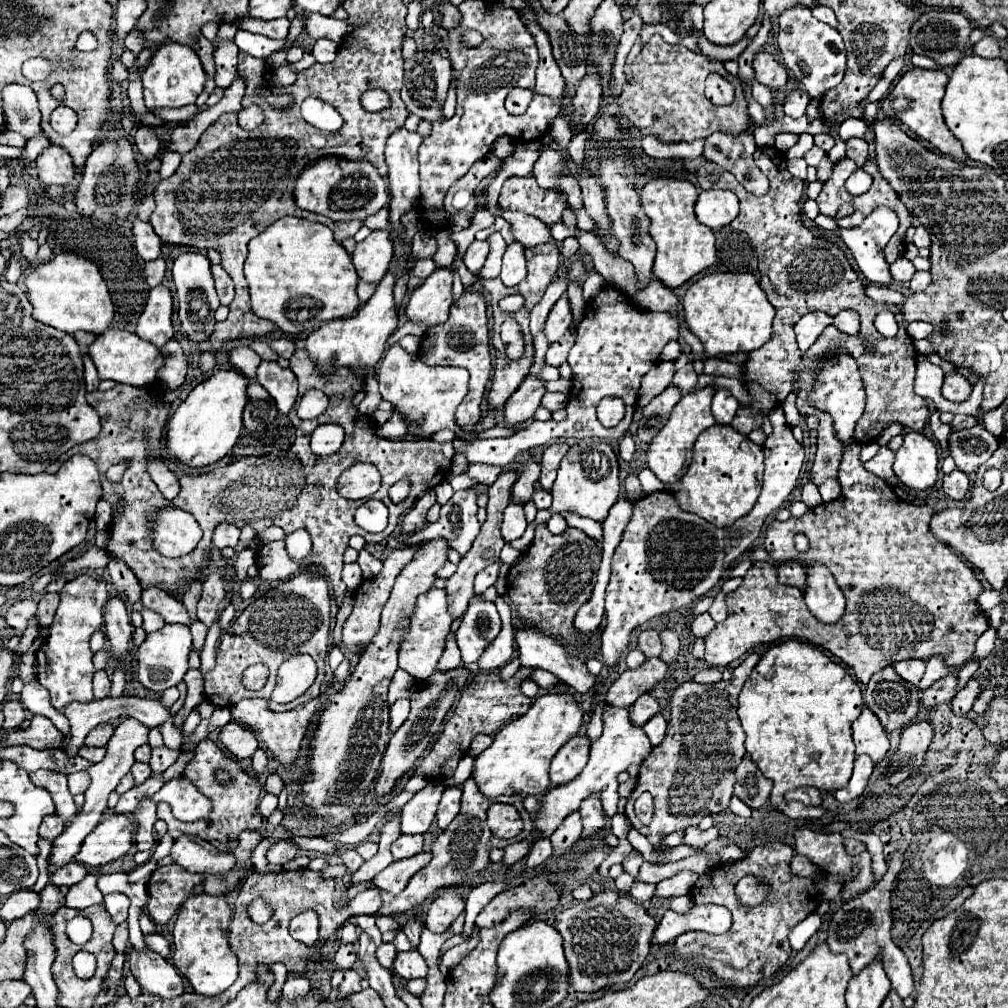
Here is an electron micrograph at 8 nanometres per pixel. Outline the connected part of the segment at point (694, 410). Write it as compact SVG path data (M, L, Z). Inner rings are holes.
M708 386L708 388L692 390L686 396L682 396L682 400L674 406L674 410L672 410L668 422L664 424L664 428L660 430L660 434L656 434L654 440L650 442L650 448L648 448L648 468L664 484L674 484L676 480L680 480L680 476L684 474L686 452L694 446L698 434L714 424L714 416L712 416L712 410L710 410L710 402L712 402L714 392L716 390Z

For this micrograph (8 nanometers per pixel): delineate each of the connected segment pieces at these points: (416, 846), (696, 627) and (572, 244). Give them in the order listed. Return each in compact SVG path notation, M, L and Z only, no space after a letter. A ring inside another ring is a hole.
M422 834L416 836L400 836L394 844L392 844L392 856L394 860L402 860L402 858L410 858L414 854L422 852Z
M706 612L706 614L700 614L694 622L692 622L692 634L696 636L696 638L704 638L706 634L710 634L712 630L714 630L714 626L716 626L716 622L712 620L712 616Z
M566 238L566 240L562 242L562 246L560 246L560 254L562 254L562 258L566 258L566 260L572 260L578 252L580 252L580 244L578 244L576 238Z

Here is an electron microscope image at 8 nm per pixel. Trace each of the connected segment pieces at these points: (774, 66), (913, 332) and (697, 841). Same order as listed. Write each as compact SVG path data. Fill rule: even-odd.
M758 52L756 56L754 56L754 78L760 82L760 84L764 84L764 86L768 86L770 90L780 90L780 88L784 88L786 86L786 82L788 82L788 74L786 74L786 70L782 68L782 64L778 64L776 60L774 60L774 56L772 54L768 54L768 52Z
M912 322L912 324L908 324L908 336L912 340L922 340L922 338L928 338L930 336L932 328L934 326L928 324L928 322Z
M712 826L710 830L700 830L700 828L686 828L684 830L684 844L692 848L704 848L708 842L718 838L718 830Z

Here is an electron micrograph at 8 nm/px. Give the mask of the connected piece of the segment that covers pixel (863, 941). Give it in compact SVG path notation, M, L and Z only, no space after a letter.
M902 852L892 854L888 858L888 872L884 874L884 878L872 890L860 894L858 898L844 902L840 906L840 910L834 912L826 942L830 944L832 952L842 952L848 956L854 974L858 974L868 962L872 962L874 958L880 956L884 960L884 970L892 982L892 988L898 992L898 996L908 998L914 992L914 978L910 972L910 964L908 964L908 958L904 956L904 952L890 938L890 928L892 928L890 892L892 892L892 884L894 884L896 874L902 870L902 862L904 862Z

